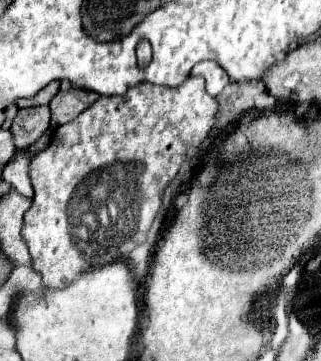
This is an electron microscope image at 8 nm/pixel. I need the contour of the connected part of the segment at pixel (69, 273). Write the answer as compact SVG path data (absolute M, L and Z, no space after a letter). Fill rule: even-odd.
M189 76L175 88L141 82L131 86L123 98L99 96L99 100L75 120L55 128L49 146L31 160L29 176L35 196L31 210L25 212L21 230L23 242L33 258L33 268L41 274L45 288L59 290L69 286L79 274L127 258L133 248L145 242L153 218L161 208L165 188L207 138L215 126L217 110L219 102L215 96L207 94L205 80L201 76ZM111 206L117 214L111 214Z

